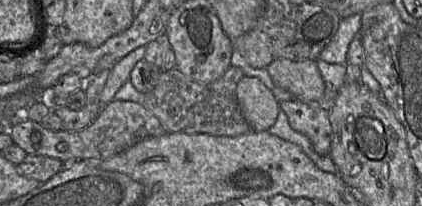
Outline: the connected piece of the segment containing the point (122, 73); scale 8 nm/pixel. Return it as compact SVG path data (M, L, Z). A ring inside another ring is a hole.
M146 45L140 46L131 51L114 65L111 69L110 76L99 95L99 101L102 105L106 105L114 100L114 96L117 91L127 81L130 81L131 71L133 70L135 64L144 58L145 52Z

